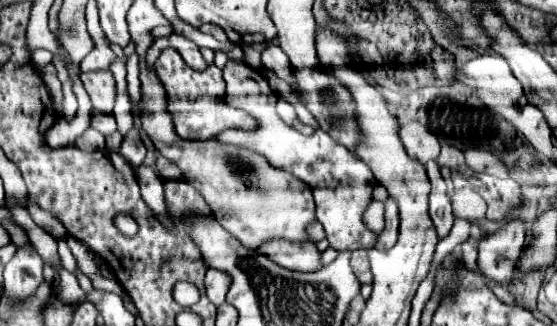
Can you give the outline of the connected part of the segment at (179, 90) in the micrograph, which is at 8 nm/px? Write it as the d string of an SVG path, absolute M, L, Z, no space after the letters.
M166 48L154 64L158 78L162 80L168 94L168 110L174 116L174 128L180 138L186 140L208 140L228 128L238 130L256 130L258 122L244 110L230 108L226 104L226 82L222 78L222 70L216 66L208 66L204 72L188 68L178 50Z

